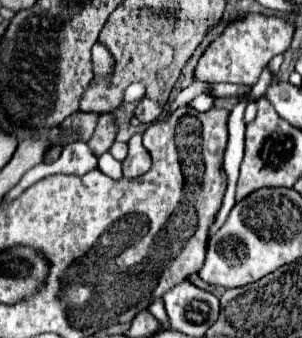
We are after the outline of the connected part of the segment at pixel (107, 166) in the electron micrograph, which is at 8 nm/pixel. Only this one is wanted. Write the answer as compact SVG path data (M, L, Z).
M104 152L98 158L98 170L102 170L102 174L110 176L112 180L120 180L122 178L122 164L118 160L114 160L110 152Z

